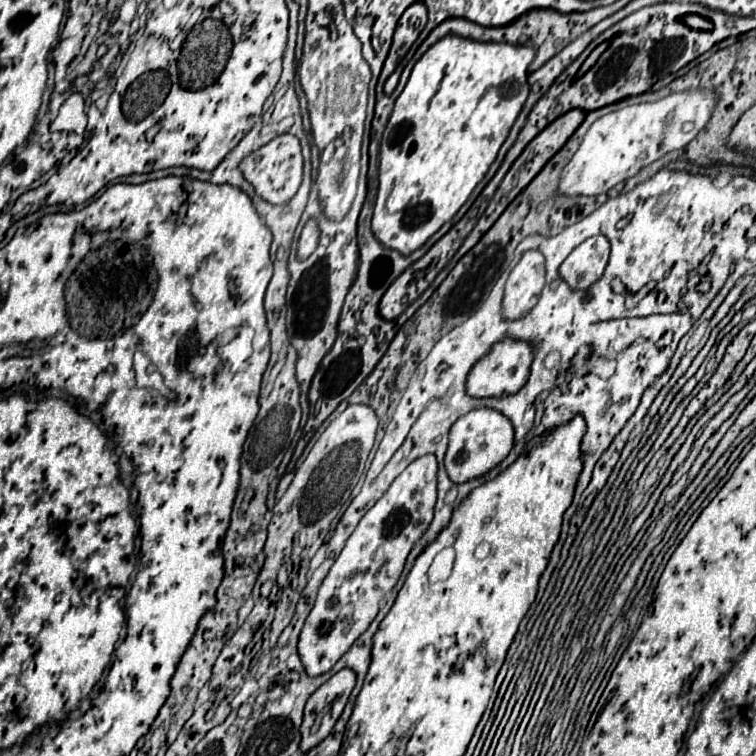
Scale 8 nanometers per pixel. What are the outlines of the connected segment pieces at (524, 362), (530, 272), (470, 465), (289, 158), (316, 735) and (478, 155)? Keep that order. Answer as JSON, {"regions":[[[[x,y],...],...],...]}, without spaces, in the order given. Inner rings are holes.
{"regions":[[[[505,337],[497,341],[467,373],[465,391],[469,397],[485,399],[485,397],[503,397],[503,395],[515,395],[529,379],[531,373],[531,361],[535,355],[535,345],[531,341]]],[[[537,249],[525,251],[505,283],[503,297],[505,319],[519,319],[523,313],[527,313],[537,303],[543,283],[545,283],[545,263],[541,251]]],[[[475,409],[463,415],[449,433],[449,449],[445,453],[445,469],[453,483],[467,483],[483,477],[497,467],[513,449],[513,425],[495,409]]],[[[295,137],[295,143],[291,143],[291,151],[269,151],[269,147],[261,147],[249,153],[239,167],[245,179],[255,187],[259,197],[263,197],[273,205],[285,205],[295,197],[303,179],[303,155],[299,147],[299,139]]],[[[341,669],[309,697],[301,725],[301,751],[309,751],[331,733],[335,721],[343,713],[355,681],[357,675],[353,669]]],[[[449,33],[415,63],[405,89],[395,101],[379,149],[379,193],[371,231],[385,247],[409,255],[461,209],[495,161],[529,95],[527,65],[533,57],[535,49],[529,45],[485,43]]]]}

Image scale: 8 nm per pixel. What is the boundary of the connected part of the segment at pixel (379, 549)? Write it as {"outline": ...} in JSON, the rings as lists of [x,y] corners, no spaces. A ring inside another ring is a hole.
{"outline":[[[433,453],[415,459],[363,515],[323,579],[315,605],[299,635],[299,657],[311,677],[329,671],[339,657],[367,631],[383,597],[397,585],[405,559],[427,531],[437,499],[437,459]]]}

